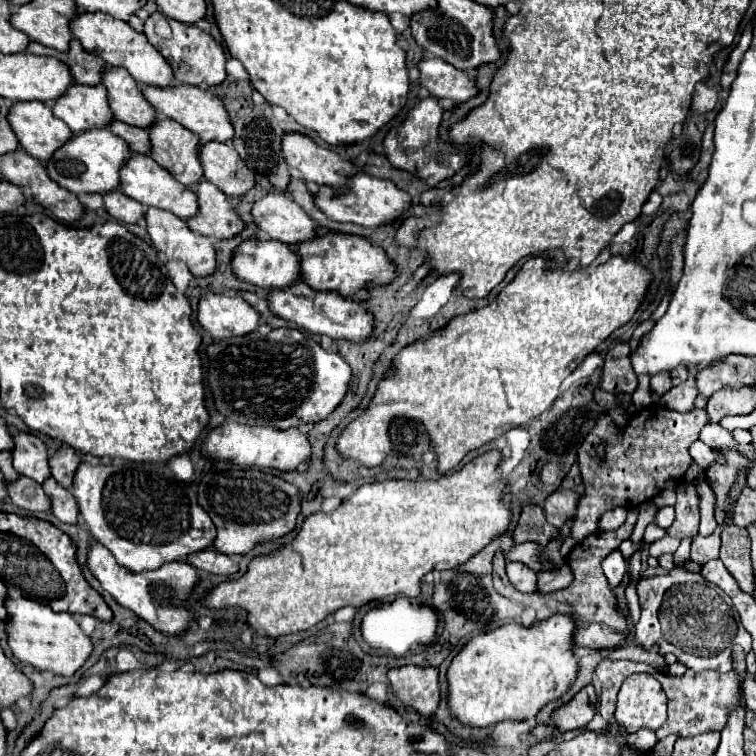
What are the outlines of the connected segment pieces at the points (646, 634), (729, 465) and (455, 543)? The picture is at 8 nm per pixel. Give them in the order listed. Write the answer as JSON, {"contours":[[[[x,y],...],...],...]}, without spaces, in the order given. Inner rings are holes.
{"contours":[[[[680,548],[678,552],[678,566],[664,574],[664,576],[652,576],[652,578],[642,578],[638,582],[638,596],[640,596],[640,608],[642,608],[642,616],[640,622],[636,624],[636,640],[640,642],[640,646],[644,648],[652,648],[654,644],[660,646],[660,654],[668,654],[672,652],[680,662],[684,662],[686,668],[694,670],[694,672],[706,672],[706,670],[714,670],[714,672],[730,672],[732,670],[732,646],[740,644],[746,652],[752,650],[752,638],[750,634],[744,630],[744,626],[740,624],[738,612],[734,610],[732,600],[722,594],[722,590],[714,584],[708,584],[700,574],[690,574],[684,566],[688,556],[686,552],[682,552],[684,548]]],[[[728,450],[728,452],[722,452],[722,454],[726,456],[726,464],[724,466],[718,466],[718,464],[710,466],[710,470],[706,470],[706,478],[710,480],[710,486],[712,486],[714,494],[716,494],[716,504],[720,508],[728,510],[728,506],[730,506],[728,490],[730,490],[730,486],[736,480],[738,468],[740,466],[752,468],[752,464],[746,458],[742,458],[736,450]]],[[[490,450],[462,466],[458,472],[440,476],[436,480],[416,478],[364,484],[354,492],[352,500],[342,502],[336,510],[308,516],[300,534],[290,546],[284,546],[270,556],[254,558],[242,578],[218,584],[208,594],[204,604],[216,610],[246,610],[248,622],[256,632],[276,638],[282,634],[308,630],[344,606],[364,606],[368,602],[388,600],[402,594],[416,598],[420,594],[422,578],[428,572],[434,568],[452,570],[468,562],[486,544],[490,544],[490,540],[506,534],[512,520],[512,508],[504,500],[506,486],[496,474],[500,460],[502,452]]]]}

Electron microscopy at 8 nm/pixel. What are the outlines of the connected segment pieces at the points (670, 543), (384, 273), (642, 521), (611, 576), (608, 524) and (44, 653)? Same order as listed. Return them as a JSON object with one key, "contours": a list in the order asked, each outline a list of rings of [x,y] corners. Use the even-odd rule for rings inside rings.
{"contours":[[[[664,536],[664,538],[660,538],[658,542],[650,544],[650,556],[658,558],[658,556],[662,556],[662,554],[666,554],[666,552],[674,554],[674,552],[676,552],[676,548],[678,548],[678,544],[680,544],[680,540],[670,538],[670,536]]],[[[328,232],[316,236],[310,242],[300,242],[298,254],[302,258],[302,282],[314,290],[334,290],[342,296],[354,296],[358,290],[384,286],[396,278],[396,266],[386,250],[354,234]]],[[[644,502],[644,504],[640,506],[640,518],[638,518],[638,524],[636,524],[636,528],[634,528],[634,532],[632,532],[632,538],[630,538],[632,542],[640,542],[640,540],[642,540],[644,530],[646,530],[646,526],[654,520],[656,512],[658,512],[658,508],[656,508],[654,502]]],[[[618,550],[612,552],[602,562],[602,568],[604,568],[604,574],[606,574],[606,578],[608,578],[608,582],[610,582],[612,588],[616,588],[622,582],[624,574],[626,574],[626,562],[624,562],[624,558],[622,558],[622,554]]],[[[616,508],[600,518],[600,530],[618,530],[626,522],[626,508]]],[[[8,598],[6,610],[10,616],[10,620],[6,622],[6,632],[8,632],[8,644],[12,648],[12,654],[18,660],[34,666],[36,670],[54,672],[60,676],[72,676],[76,670],[84,666],[84,662],[94,650],[90,636],[82,632],[80,624],[72,614],[54,612],[50,610],[50,606],[42,606],[26,598],[18,598],[18,600]]]]}

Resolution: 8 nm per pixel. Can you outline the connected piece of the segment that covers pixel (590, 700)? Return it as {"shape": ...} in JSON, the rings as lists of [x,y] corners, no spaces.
{"shape":[[[590,684],[590,686],[582,688],[568,704],[554,710],[552,722],[554,722],[556,730],[560,734],[564,734],[564,732],[586,726],[596,714],[596,704],[598,704],[598,696],[596,696],[594,686]]]}

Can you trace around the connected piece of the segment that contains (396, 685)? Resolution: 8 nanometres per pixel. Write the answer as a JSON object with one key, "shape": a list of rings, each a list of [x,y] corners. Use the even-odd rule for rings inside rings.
{"shape":[[[400,666],[388,672],[392,694],[422,716],[434,716],[440,702],[438,668],[432,666]]]}

